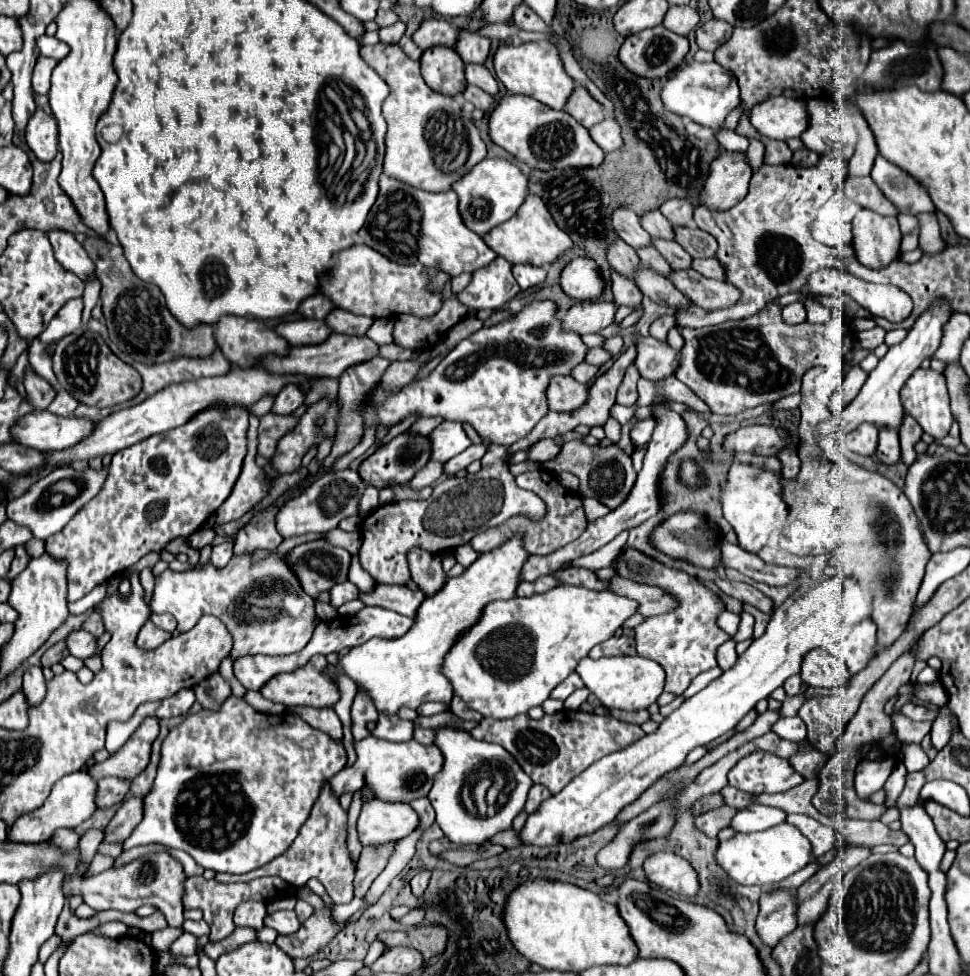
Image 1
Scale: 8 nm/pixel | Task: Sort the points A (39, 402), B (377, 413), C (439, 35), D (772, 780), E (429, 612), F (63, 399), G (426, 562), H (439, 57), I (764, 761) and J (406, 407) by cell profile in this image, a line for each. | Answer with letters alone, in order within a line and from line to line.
A
B J
C
D I
E
F
G
H

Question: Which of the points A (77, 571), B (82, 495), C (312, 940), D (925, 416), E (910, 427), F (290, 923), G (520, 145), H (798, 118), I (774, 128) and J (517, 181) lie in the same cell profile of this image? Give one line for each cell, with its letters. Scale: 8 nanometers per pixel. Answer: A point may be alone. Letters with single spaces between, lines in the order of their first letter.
A
B
C
D
E
F
G
H I
J

